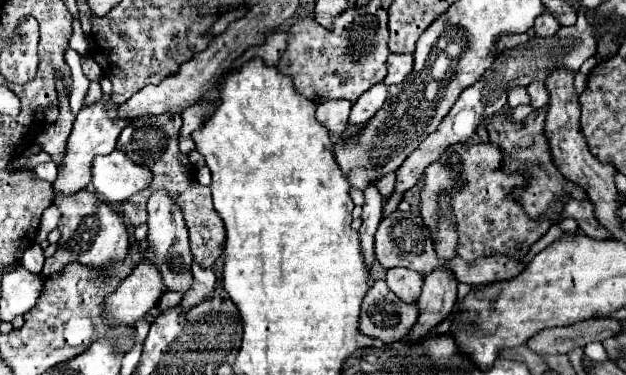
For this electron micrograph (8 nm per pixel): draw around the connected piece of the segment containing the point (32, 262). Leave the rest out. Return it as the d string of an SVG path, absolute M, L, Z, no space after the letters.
M37 244L29 246L27 252L25 252L23 258L21 258L21 266L27 268L31 274L41 274L41 270L43 270L43 262L45 262L43 250L41 250Z

